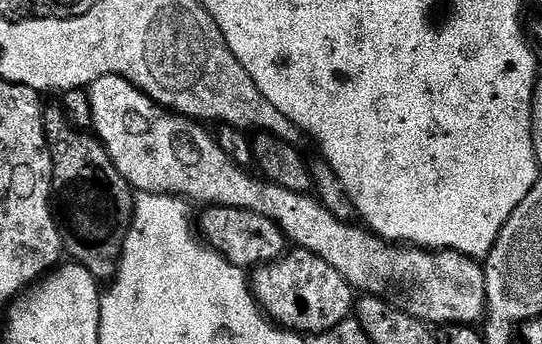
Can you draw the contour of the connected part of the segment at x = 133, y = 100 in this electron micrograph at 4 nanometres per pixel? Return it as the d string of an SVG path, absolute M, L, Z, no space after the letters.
M103 75L97 82L91 84L89 94L94 134L115 162L115 168L123 174L124 179L136 192L149 195L178 195L196 204L199 202L203 203L202 205L236 207L261 213L261 217L269 217L277 223L296 248L311 251L325 261L329 261L329 265L333 265L333 269L337 269L337 273L341 273L341 277L345 277L345 281L349 281L359 293L373 295L373 289L369 289L371 283L379 283L379 281L369 281L369 279L375 279L375 275L377 279L383 279L381 275L387 273L387 269L379 265L389 265L387 259L407 261L413 265L417 281L421 281L417 283L419 291L415 299L415 309L405 309L410 315L431 325L436 325L435 323L475 325L484 318L487 305L487 286L485 285L487 273L482 262L456 251L429 251L421 247L396 245L386 239L380 239L366 226L342 223L333 213L329 213L329 209L320 203L314 194L293 193L293 189L281 189L281 185L268 183L254 174L251 176L252 172L248 168L240 167L221 147L218 138L212 132L210 135L206 131L208 128L202 122L189 119L185 115L176 115L174 111L168 111L166 107L159 106L154 99L150 99L141 88L134 87L125 77Z

